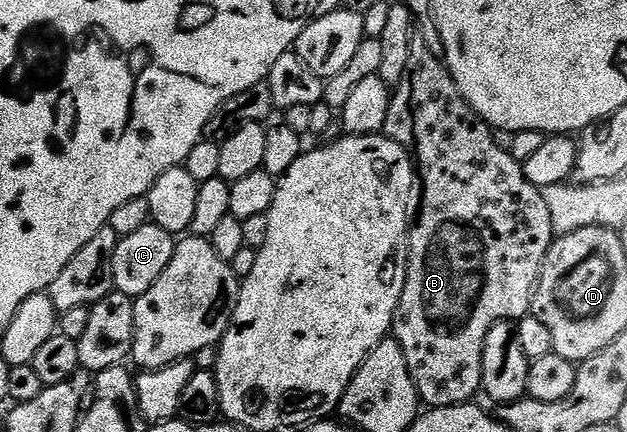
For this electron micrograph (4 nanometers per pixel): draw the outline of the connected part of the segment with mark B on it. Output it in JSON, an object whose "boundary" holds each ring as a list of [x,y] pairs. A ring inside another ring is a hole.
{"boundary":[[[422,37],[411,39],[409,65],[405,67],[405,76],[401,76],[398,86],[394,87],[389,104],[389,116],[383,125],[386,137],[401,144],[411,156],[415,164],[418,181],[423,186],[423,207],[419,210],[419,219],[414,219],[409,230],[409,249],[407,252],[407,279],[405,288],[399,297],[399,307],[395,309],[393,336],[401,344],[405,352],[405,360],[409,364],[409,372],[413,376],[413,384],[419,393],[420,403],[428,407],[462,406],[470,403],[476,393],[480,393],[483,385],[483,353],[485,340],[489,332],[498,322],[518,323],[519,319],[531,314],[531,302],[535,298],[535,285],[539,283],[539,274],[543,271],[545,256],[557,235],[553,228],[553,216],[549,216],[549,204],[545,204],[543,190],[534,186],[526,179],[523,163],[513,160],[511,152],[496,147],[497,134],[488,126],[475,109],[461,96],[457,84],[447,69],[444,59],[425,45]]]}

